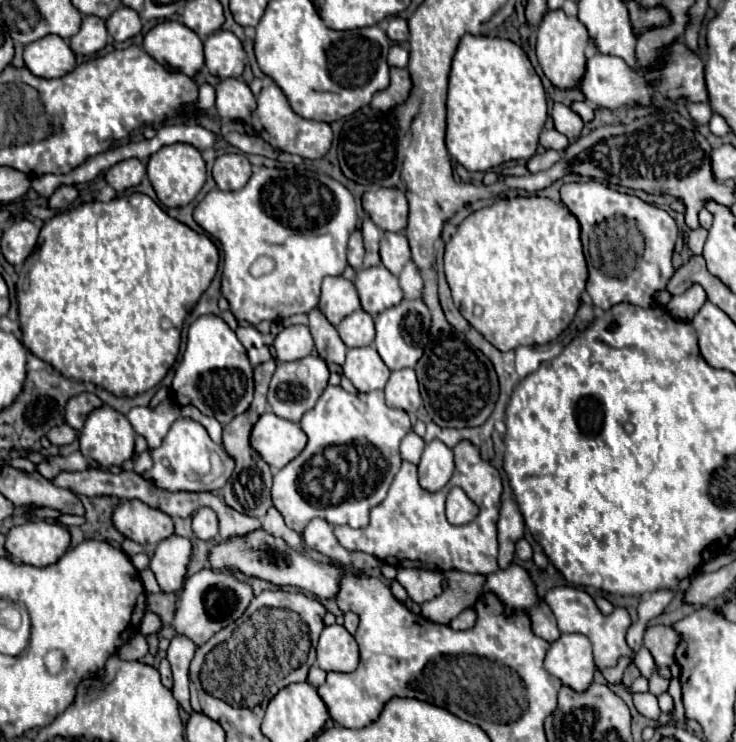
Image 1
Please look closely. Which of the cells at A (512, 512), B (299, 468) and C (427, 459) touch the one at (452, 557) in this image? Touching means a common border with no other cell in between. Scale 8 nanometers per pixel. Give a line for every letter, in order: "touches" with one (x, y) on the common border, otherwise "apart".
A: touches (497, 533)
B: touches (374, 506)
C: touches (444, 484)

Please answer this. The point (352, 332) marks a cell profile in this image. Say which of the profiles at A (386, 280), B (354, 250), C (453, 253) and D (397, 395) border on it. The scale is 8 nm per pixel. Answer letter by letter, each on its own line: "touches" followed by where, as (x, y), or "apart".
A: touches (367, 312)
B: apart
C: apart
D: apart

